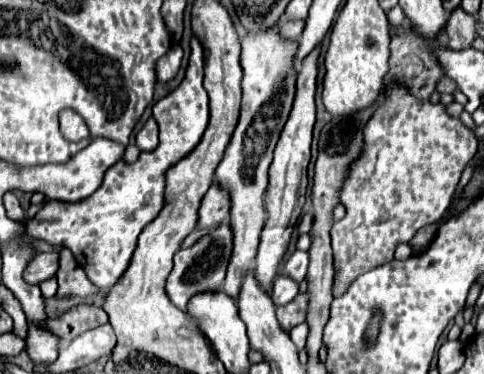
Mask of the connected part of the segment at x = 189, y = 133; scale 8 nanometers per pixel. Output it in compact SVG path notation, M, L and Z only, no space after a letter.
M193 36L191 58L183 82L153 106L153 118L159 124L159 146L155 150L141 152L135 164L115 164L93 196L79 202L47 200L37 216L27 222L31 240L45 240L69 248L85 268L89 280L103 290L109 290L119 282L131 262L139 232L161 212L165 204L165 170L185 158L201 142L207 128L209 98L203 88L203 56L203 44Z

